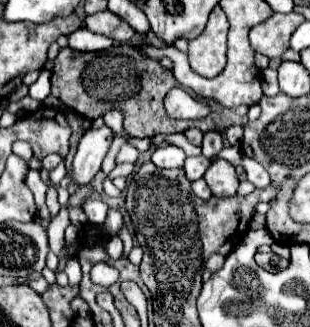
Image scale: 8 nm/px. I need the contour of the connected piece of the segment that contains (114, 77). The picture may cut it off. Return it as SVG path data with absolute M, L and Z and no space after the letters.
M117 42L115 46L111 46L111 50L87 52L87 54L71 50L69 46L61 48L51 70L51 96L59 98L65 106L85 116L87 120L95 120L111 108L121 110L125 112L123 128L129 136L135 136L135 138L185 132L189 128L199 128L203 132L209 132L209 130L223 132L225 128L233 124L239 124L239 126L247 124L249 106L223 108L219 104L211 104L211 114L195 122L169 118L163 108L163 98L173 86L177 86L177 80L171 70L163 68L159 60L145 56L141 50L125 42Z

